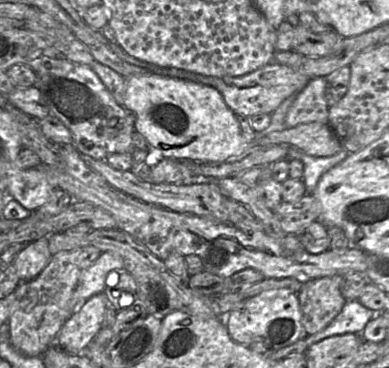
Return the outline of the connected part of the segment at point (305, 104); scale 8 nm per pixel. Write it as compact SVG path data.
M327 77L312 78L292 102L285 119L286 127L311 122L327 123L329 105L325 93L328 87Z

